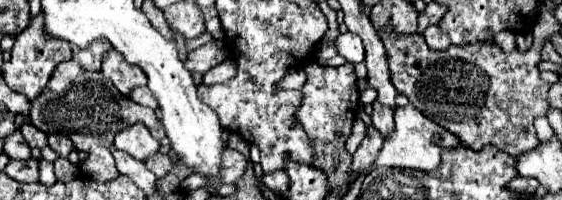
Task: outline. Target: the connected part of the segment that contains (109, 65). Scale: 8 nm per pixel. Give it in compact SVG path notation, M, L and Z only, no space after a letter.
M110 49L102 59L102 75L106 75L106 79L110 79L122 95L128 95L134 87L146 85L146 75L142 75L142 69L126 63L114 49Z

